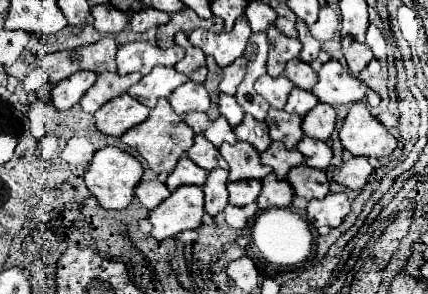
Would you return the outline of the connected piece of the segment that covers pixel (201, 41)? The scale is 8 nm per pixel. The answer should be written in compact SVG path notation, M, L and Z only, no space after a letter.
M238 18L230 32L214 34L214 32L206 32L206 30L198 28L188 36L192 46L196 46L204 54L212 56L216 60L216 64L222 68L242 56L248 38L250 38L250 26L248 26L246 18Z

